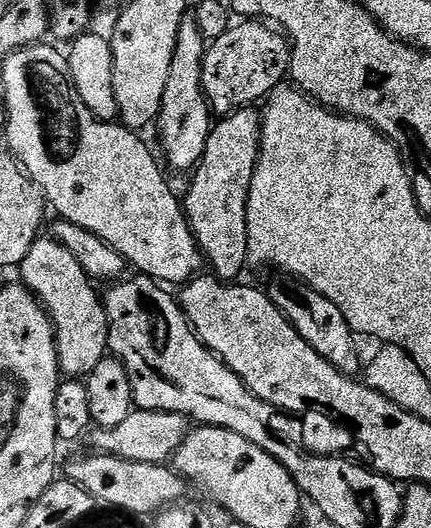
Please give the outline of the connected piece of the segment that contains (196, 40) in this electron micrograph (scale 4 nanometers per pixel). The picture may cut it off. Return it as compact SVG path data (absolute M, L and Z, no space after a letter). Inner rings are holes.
M188 18L180 26L180 38L176 42L176 54L172 56L172 74L164 88L162 109L156 121L156 129L162 140L162 150L168 158L193 158L199 160L207 148L208 134L212 127L212 113L206 95L202 93L202 63L206 57L208 42L200 34L200 26Z

